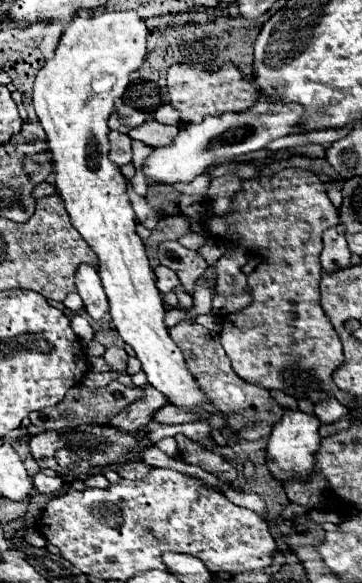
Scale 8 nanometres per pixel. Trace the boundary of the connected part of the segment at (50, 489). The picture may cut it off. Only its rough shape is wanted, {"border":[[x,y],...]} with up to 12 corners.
{"border":[[43,473],[33,477],[39,493],[57,495],[65,489],[59,475],[47,477]]}

